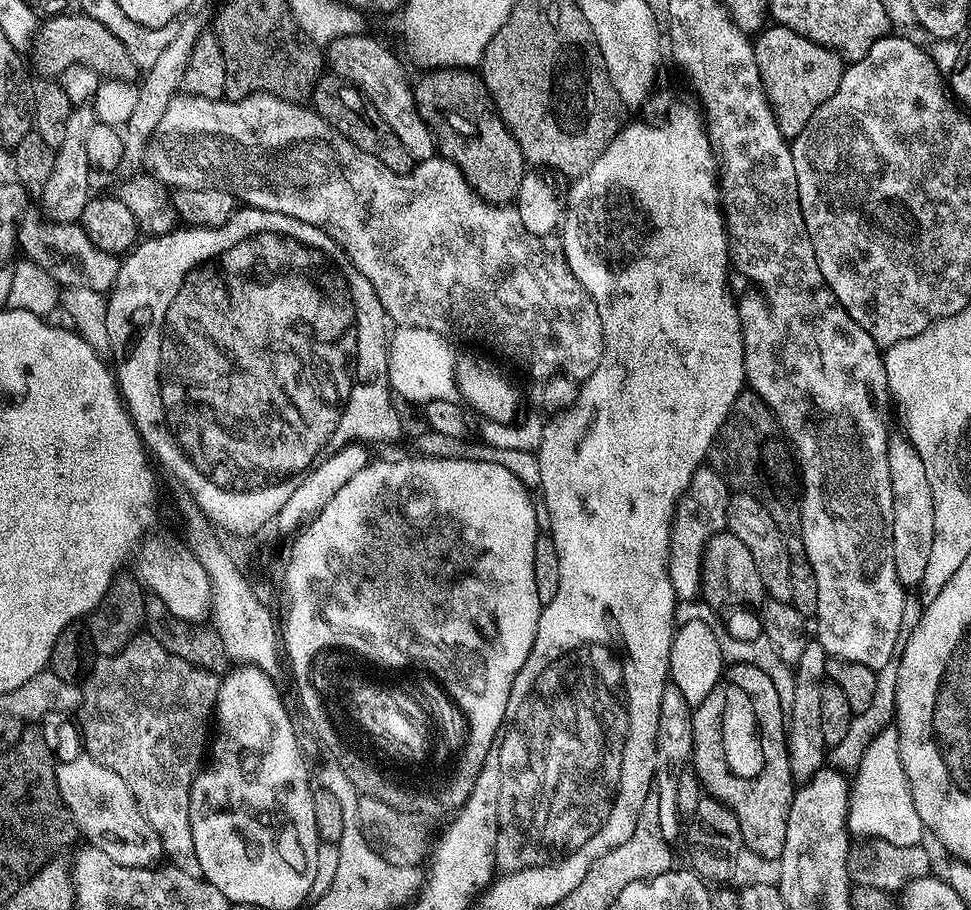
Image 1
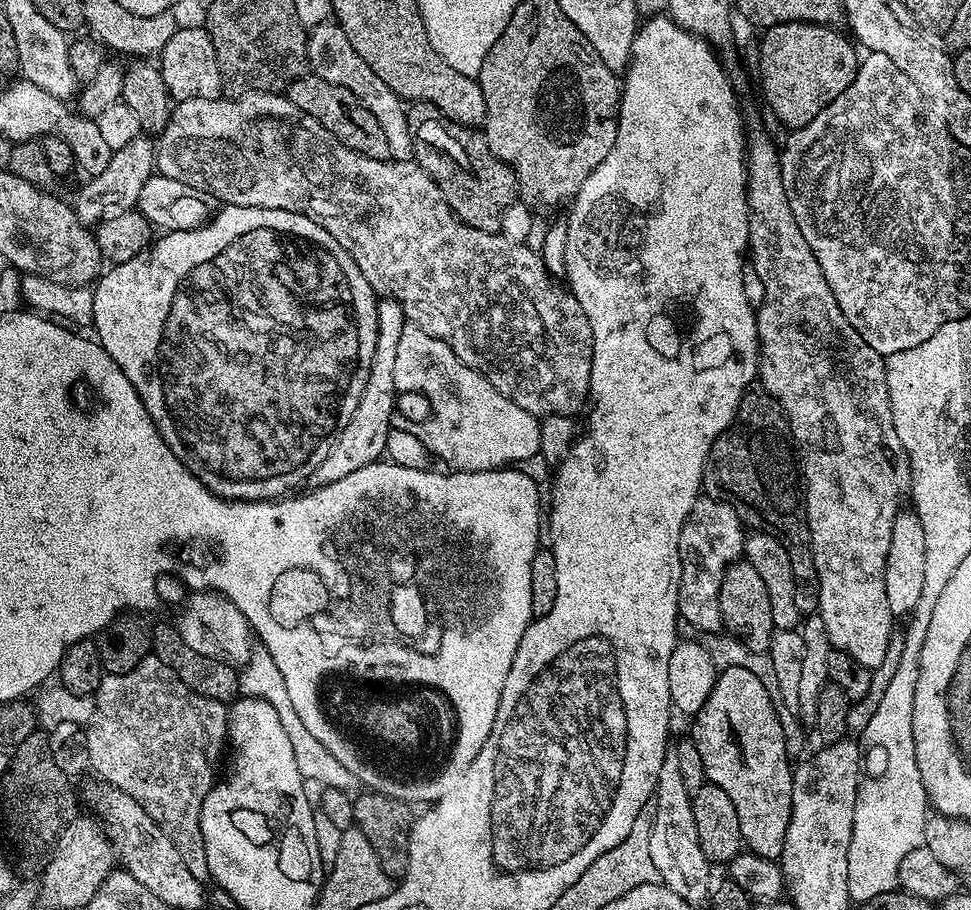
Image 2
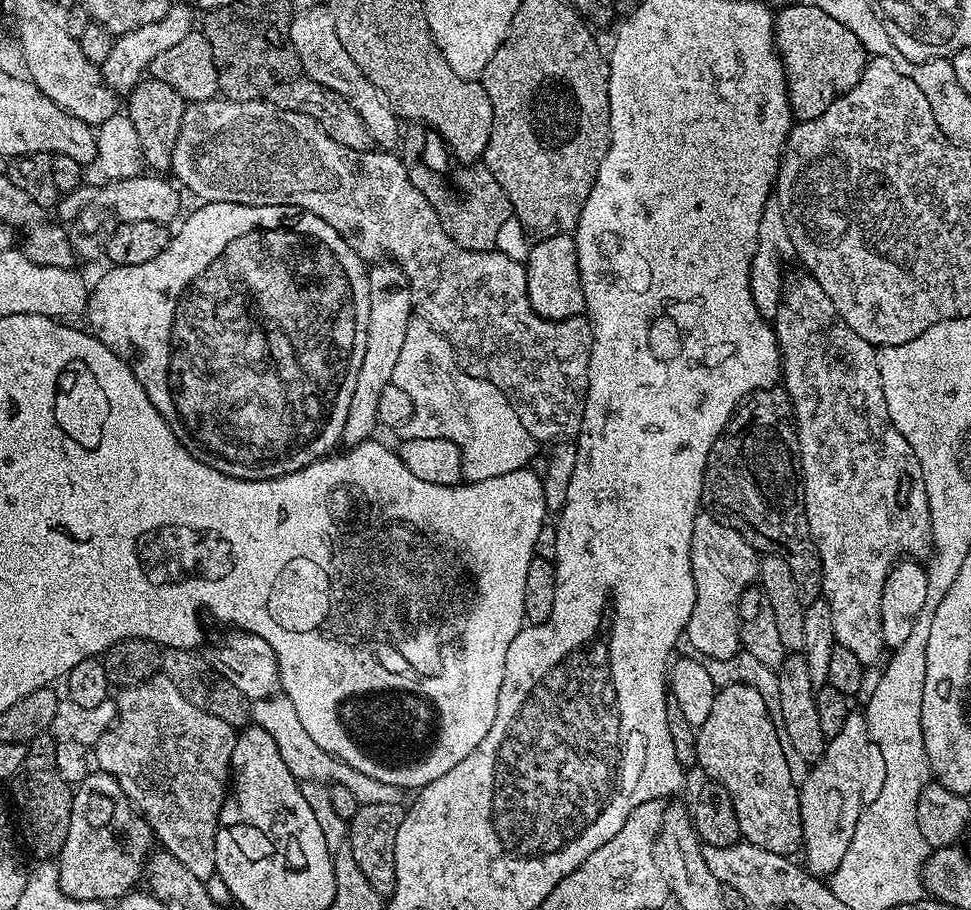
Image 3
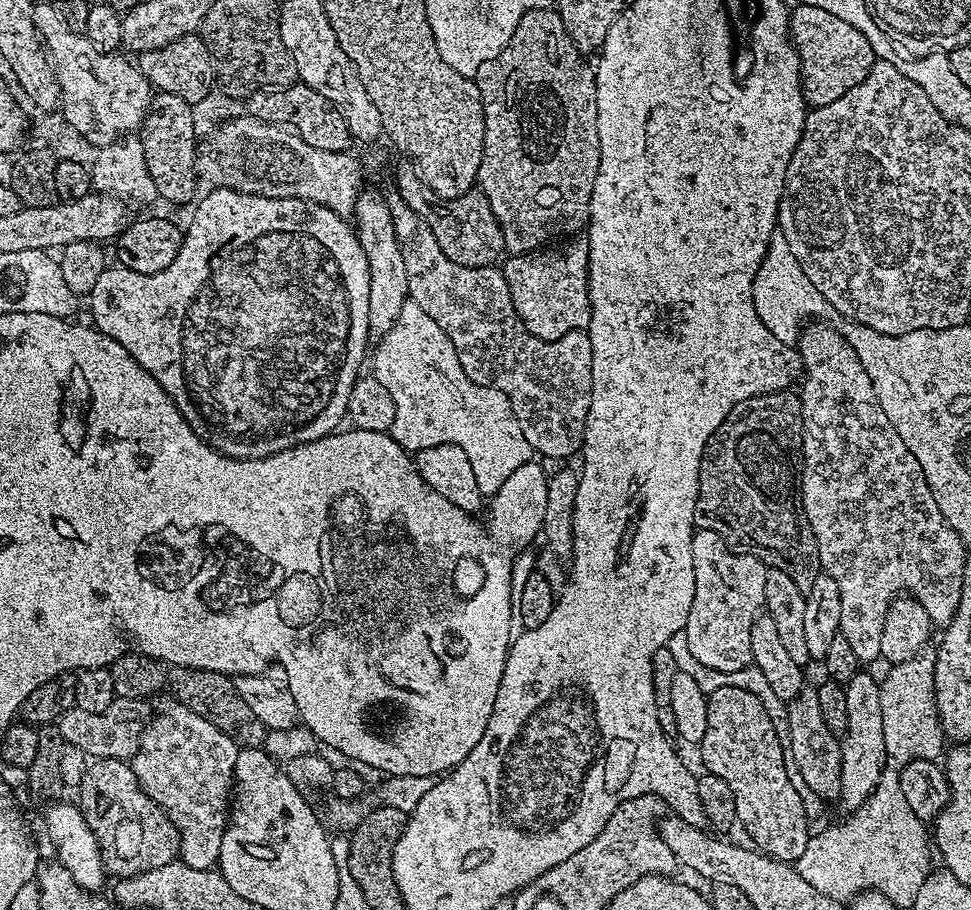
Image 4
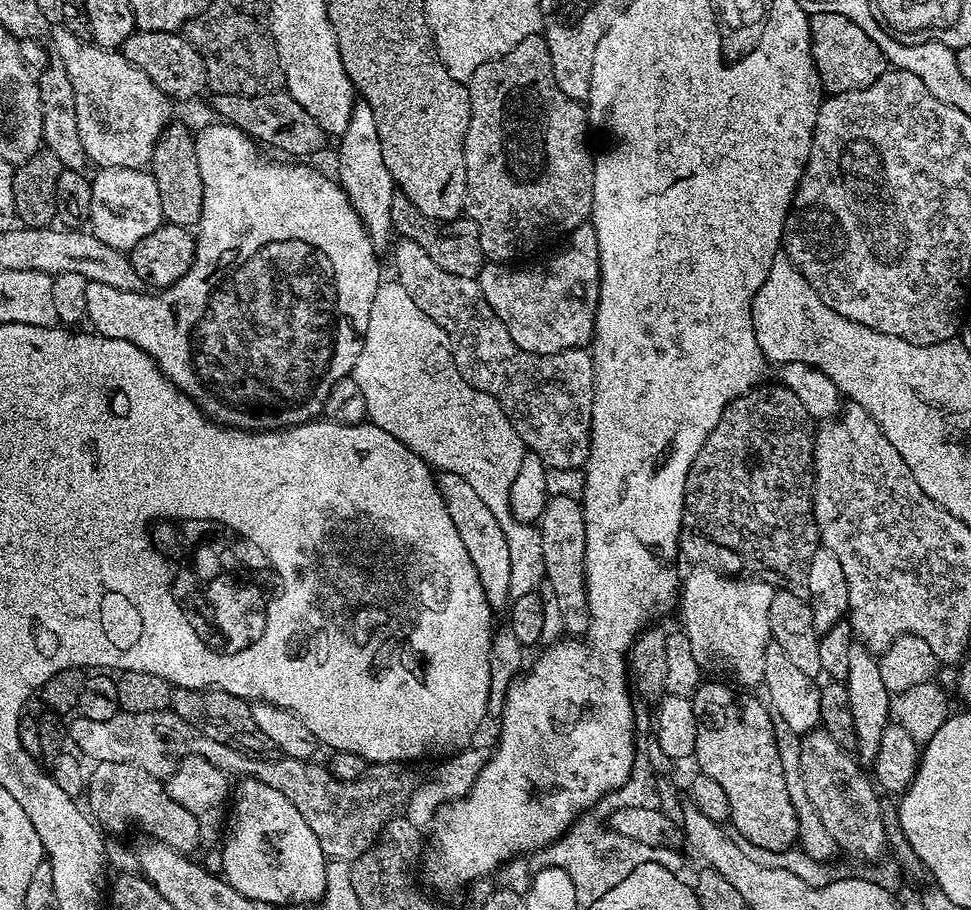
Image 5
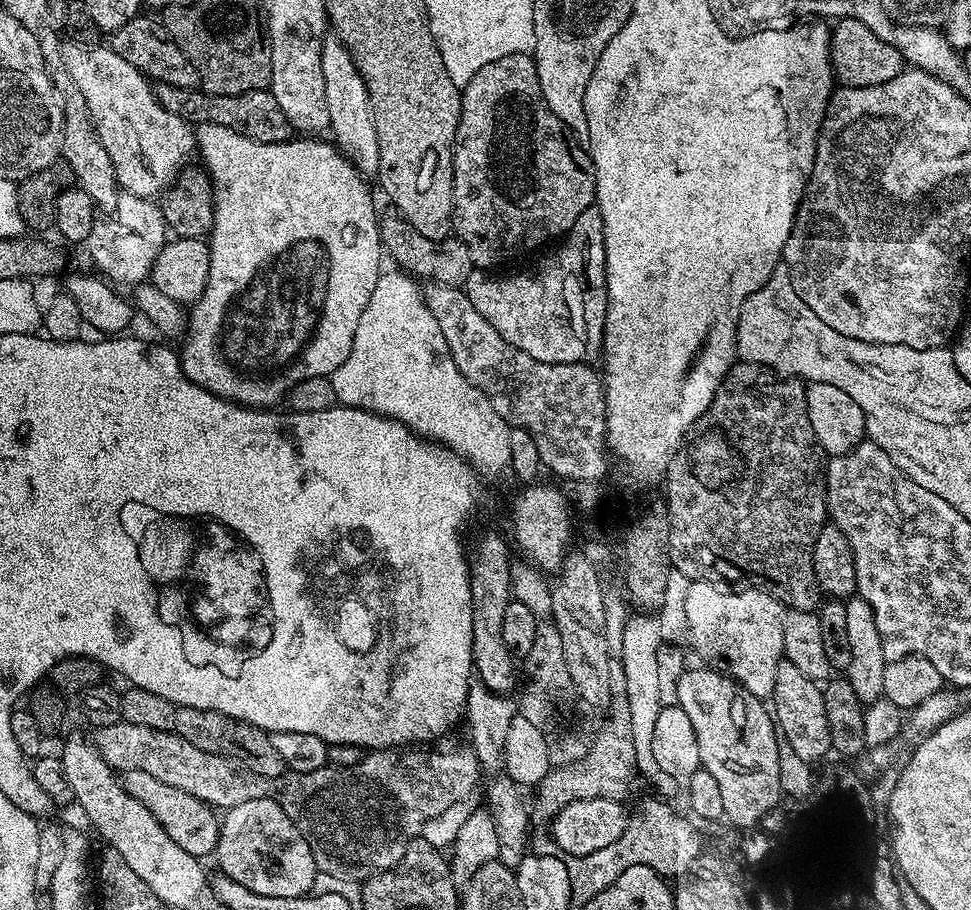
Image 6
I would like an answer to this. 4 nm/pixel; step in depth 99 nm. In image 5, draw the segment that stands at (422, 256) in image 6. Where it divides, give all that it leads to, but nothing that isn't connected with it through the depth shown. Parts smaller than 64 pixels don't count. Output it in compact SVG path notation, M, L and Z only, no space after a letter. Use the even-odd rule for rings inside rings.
M399 190L394 194L390 214L392 215L393 229L403 239L413 240L422 245L430 254L430 258L434 258L434 262L438 262L438 266L442 266L442 270L446 270L450 274L458 274L462 278L479 277L480 270L486 261L478 234L478 226L473 220L461 218L441 224L430 222L416 209L414 202L410 202L410 198L404 196L404 193Z

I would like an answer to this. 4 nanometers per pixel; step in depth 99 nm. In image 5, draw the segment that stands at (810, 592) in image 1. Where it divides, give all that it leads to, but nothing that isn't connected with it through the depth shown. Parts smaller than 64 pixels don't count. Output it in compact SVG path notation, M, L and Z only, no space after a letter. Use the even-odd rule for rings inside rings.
M779 382L765 383L750 389L746 394L742 394L737 400L732 400L726 406L726 410L721 414L718 426L702 442L702 450L694 458L690 466L690 474L686 478L686 494L684 495L684 517L680 527L680 551L679 555L684 556L696 566L708 565L716 568L725 574L755 574L773 585L789 592L803 593L808 586L808 571L810 570L810 558L814 558L816 549L821 547L820 531L814 518L812 509L812 481L814 473L812 471L812 441L814 439L814 421L808 415L806 406L794 390L785 388Z

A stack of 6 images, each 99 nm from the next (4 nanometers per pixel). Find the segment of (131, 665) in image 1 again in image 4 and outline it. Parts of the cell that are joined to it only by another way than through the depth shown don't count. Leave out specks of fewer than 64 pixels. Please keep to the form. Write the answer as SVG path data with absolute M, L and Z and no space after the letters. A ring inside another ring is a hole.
M172 698L169 701L169 704L161 706L157 716L155 713L149 719L140 748L130 757L130 763L142 790L155 804L162 806L170 822L174 822L180 835L179 860L186 866L194 866L194 870L210 870L220 862L222 838L228 827L230 793L234 788L236 763L241 749L230 738L226 738L218 726L206 722L206 718L182 706L179 700Z

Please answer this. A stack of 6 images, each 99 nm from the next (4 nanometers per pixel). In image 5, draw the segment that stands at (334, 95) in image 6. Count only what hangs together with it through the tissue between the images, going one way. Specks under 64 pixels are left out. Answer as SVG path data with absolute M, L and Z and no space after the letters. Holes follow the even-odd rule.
M363 102L357 103L352 109L352 117L346 126L344 135L339 137L340 153L336 156L336 172L338 183L350 198L374 250L378 254L393 243L394 229L390 206L394 202L397 186L392 180L390 170L386 170L386 162L382 159L382 142L378 134L378 126L374 122L374 114L370 106Z

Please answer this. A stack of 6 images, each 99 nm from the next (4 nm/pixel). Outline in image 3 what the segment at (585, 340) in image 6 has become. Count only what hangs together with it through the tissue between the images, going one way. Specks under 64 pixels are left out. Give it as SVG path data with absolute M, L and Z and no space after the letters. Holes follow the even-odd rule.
M563 232L545 240L536 240L526 259L526 290L530 306L544 320L565 320L584 312L584 295L578 270L575 235Z

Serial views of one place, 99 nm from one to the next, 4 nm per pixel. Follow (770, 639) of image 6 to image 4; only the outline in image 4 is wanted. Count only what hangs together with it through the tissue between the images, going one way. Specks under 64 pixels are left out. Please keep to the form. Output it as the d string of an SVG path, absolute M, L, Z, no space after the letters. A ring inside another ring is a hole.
M697 527L692 534L694 554L694 606L686 618L684 640L694 658L711 670L736 671L752 664L750 626L761 615L768 565L749 552L741 552L714 530Z

